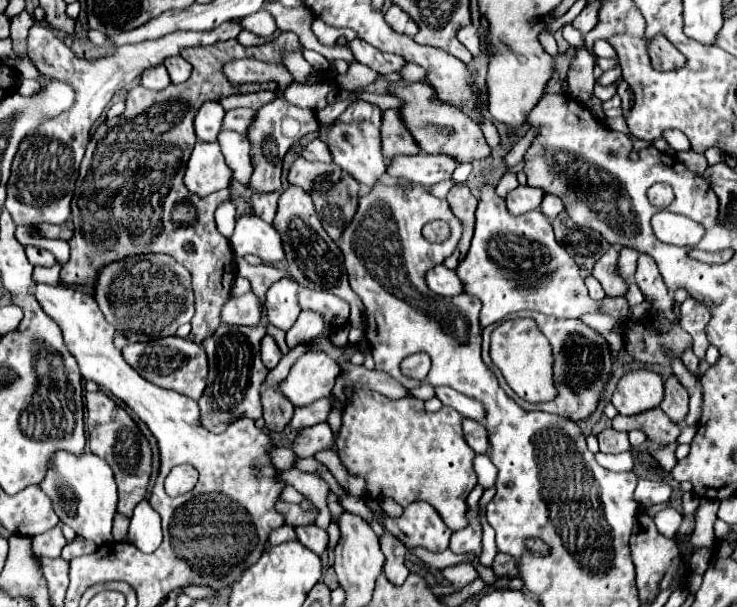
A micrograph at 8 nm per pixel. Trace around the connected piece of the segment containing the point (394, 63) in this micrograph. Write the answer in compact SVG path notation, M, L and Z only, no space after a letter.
M356 38L349 43L356 61L372 67L374 71L386 71L386 73L398 73L404 67L404 59L400 55L392 53L381 53L378 49Z

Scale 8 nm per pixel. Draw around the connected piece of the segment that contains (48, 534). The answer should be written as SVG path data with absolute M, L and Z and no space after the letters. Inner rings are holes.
M52 527L50 531L44 531L42 535L32 537L32 551L36 557L60 557L62 549L66 545L66 539L62 535L62 527Z

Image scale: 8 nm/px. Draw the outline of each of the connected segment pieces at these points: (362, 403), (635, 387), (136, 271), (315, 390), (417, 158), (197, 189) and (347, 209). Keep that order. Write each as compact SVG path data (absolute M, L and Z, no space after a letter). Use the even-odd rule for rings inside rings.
M354 387L342 415L338 455L352 475L366 479L370 497L392 497L402 507L422 499L440 513L452 531L458 531L468 525L466 497L476 485L472 467L476 453L466 447L462 419L452 407L428 413L418 399L390 401L374 391Z
M638 369L628 371L616 385L612 403L622 415L638 415L662 403L664 381L660 373Z
M134 255L134 257L128 257L124 261L104 267L98 277L94 297L106 321L114 325L118 333L126 335L128 341L162 339L162 337L174 335L174 331L182 323L188 323L194 315L194 293L190 285L190 273L180 263L174 263L174 259L168 255Z
M308 351L292 365L288 377L278 385L278 391L282 391L294 407L304 407L330 395L338 375L340 367L334 359L322 351Z
M398 155L398 159L388 159L386 173L390 177L402 177L410 183L434 185L442 179L450 179L450 173L458 167L458 163L448 155Z
M198 141L184 173L184 185L190 193L210 195L214 191L226 189L230 183L232 171L224 163L218 143L202 143Z
M344 173L336 185L314 197L318 219L334 241L340 239L344 227L352 221L352 215L358 207L358 189L360 185Z

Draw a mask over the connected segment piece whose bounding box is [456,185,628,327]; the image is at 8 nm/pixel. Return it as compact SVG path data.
M484 187L476 211L476 233L466 259L456 269L464 283L464 293L482 301L482 327L498 323L512 313L532 309L550 317L580 317L584 313L608 313L622 321L628 317L624 297L592 301L576 261L558 245L550 221L538 211L526 215L510 215L504 199L494 193L494 187Z

